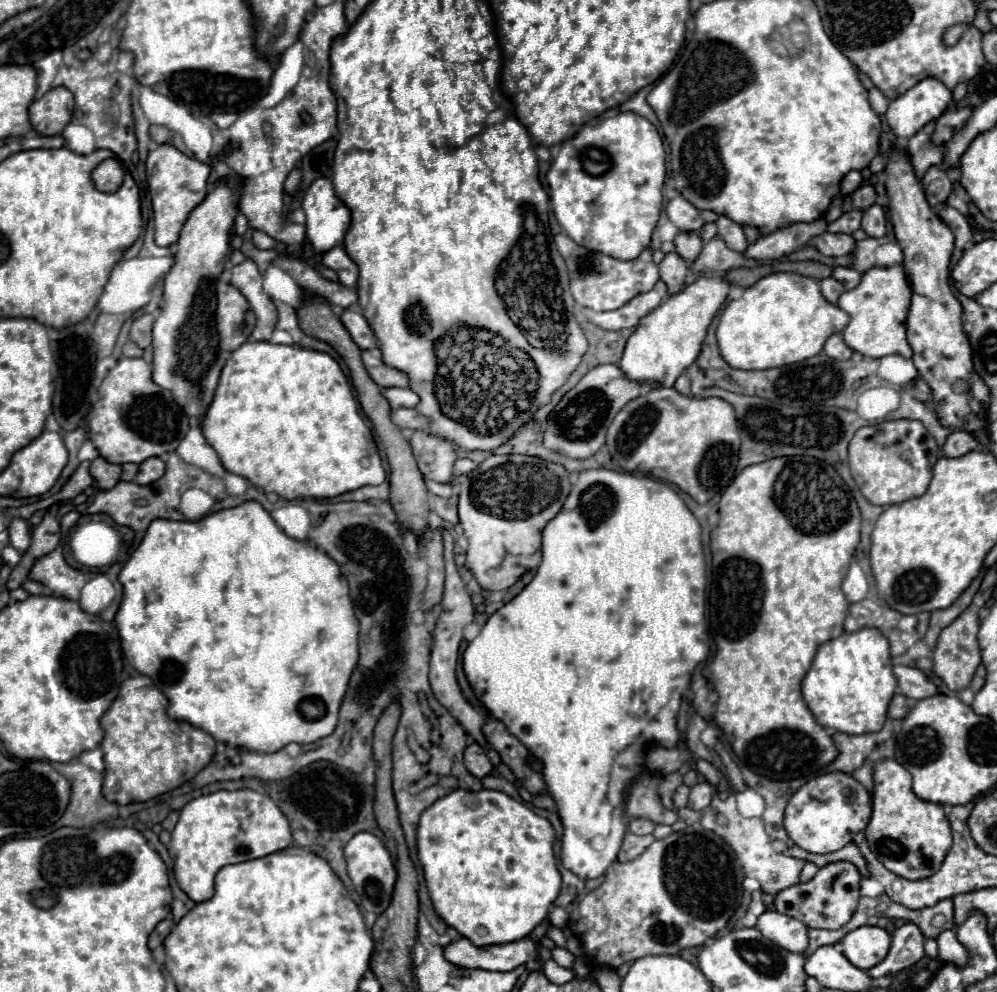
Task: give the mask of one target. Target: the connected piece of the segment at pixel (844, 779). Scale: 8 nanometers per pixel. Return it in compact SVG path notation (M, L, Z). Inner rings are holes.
M826 772L812 778L792 794L784 814L784 828L790 840L802 850L828 854L844 848L844 844L850 844L852 838L866 828L870 814L870 794L854 776L844 772Z

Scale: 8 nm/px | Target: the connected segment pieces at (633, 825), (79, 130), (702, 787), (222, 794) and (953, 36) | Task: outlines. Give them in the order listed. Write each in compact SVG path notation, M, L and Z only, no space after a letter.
M630 820L628 822L628 830L636 836L644 836L644 834L652 834L656 824L652 824L650 820Z
M68 124L62 132L64 140L66 140L66 148L76 152L76 154L90 154L96 150L94 146L94 134L80 124Z
M704 780L704 782L698 782L692 786L692 792L690 792L690 808L692 810L704 810L710 800L712 800L712 794L714 794L714 788Z
M244 788L244 790L234 790L234 792L218 790L208 796L190 800L180 812L180 820L172 832L172 842L168 850L170 850L170 856L174 858L174 876L176 876L178 886L194 902L206 902L214 896L214 876L222 866L234 864L234 862L246 862L254 858L264 858L288 846L292 846L292 828L286 816L282 814L282 810L268 796Z
M959 24L956 26L953 26L952 28L949 28L945 33L944 33L944 43L947 46L951 46L956 44L958 40L960 39L960 36L965 32L965 25L964 24Z

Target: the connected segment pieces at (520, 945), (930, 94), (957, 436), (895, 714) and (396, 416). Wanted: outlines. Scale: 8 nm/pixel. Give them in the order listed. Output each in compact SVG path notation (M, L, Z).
M530 936L518 942L494 944L478 948L468 938L460 938L444 950L444 956L452 960L452 964L462 968L484 968L484 970L514 970L528 960L538 960L538 942Z
M926 78L900 98L892 100L886 112L888 126L900 140L916 136L930 120L938 118L952 100L952 92L934 78Z
M956 430L946 438L946 444L942 446L942 456L944 458L960 458L960 456L964 456L976 448L978 448L978 444L976 444L972 434Z
M896 694L896 696L892 698L892 702L890 702L888 716L890 716L890 718L904 718L904 716L908 714L908 710L910 710L908 698L902 696L902 694Z
M394 408L390 412L392 422L398 428L412 428L412 430L424 430L428 426L428 420L424 420L424 416L420 416L414 408Z

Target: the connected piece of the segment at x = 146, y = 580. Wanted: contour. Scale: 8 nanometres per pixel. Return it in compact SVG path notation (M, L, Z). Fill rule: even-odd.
M244 502L240 506L218 510L202 520L174 522L154 520L140 546L132 552L124 564L118 580L124 586L124 600L116 612L116 626L122 640L122 652L126 660L144 676L152 678L168 698L168 716L174 720L186 720L196 728L212 734L214 740L234 746L246 746L254 752L276 752L290 742L310 744L324 736L330 736L338 724L338 710L348 690L352 670L358 662L358 620L354 616L348 580L338 570L338 564L322 550L310 546L306 540L294 540L286 536L272 516L258 502Z

